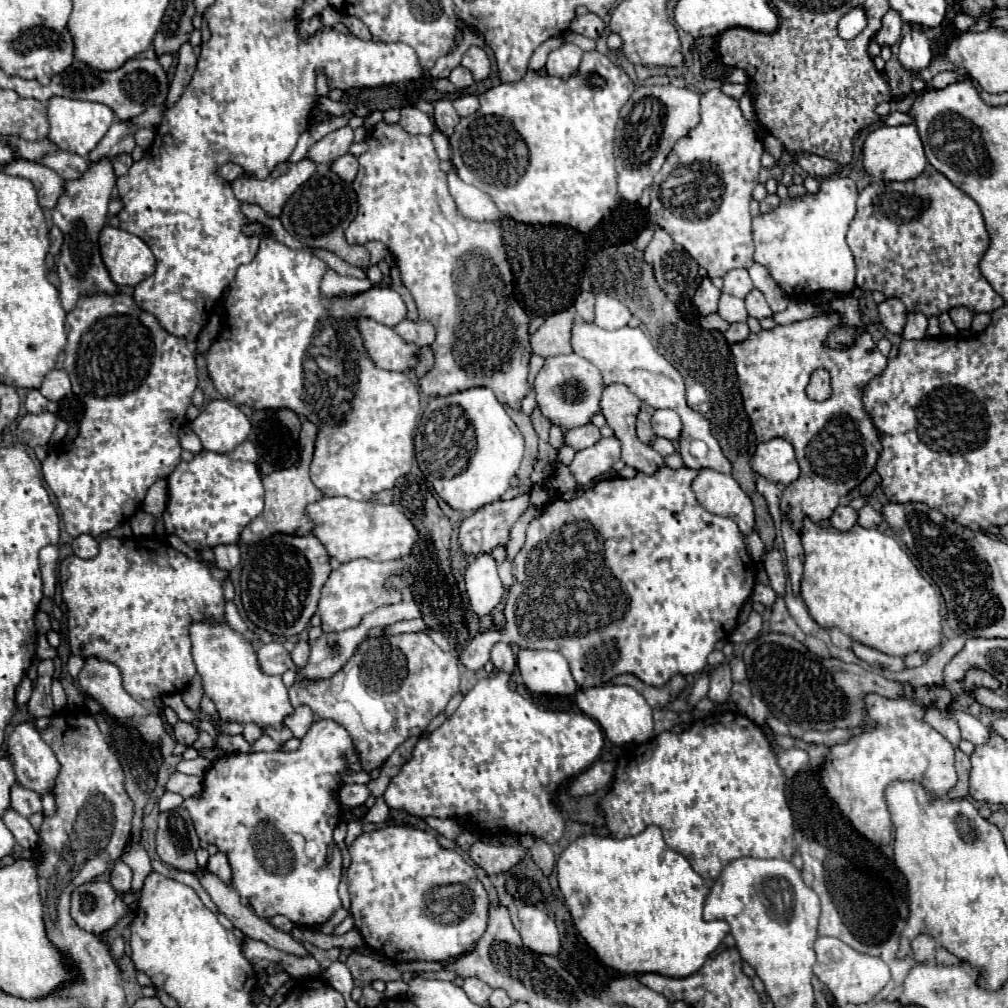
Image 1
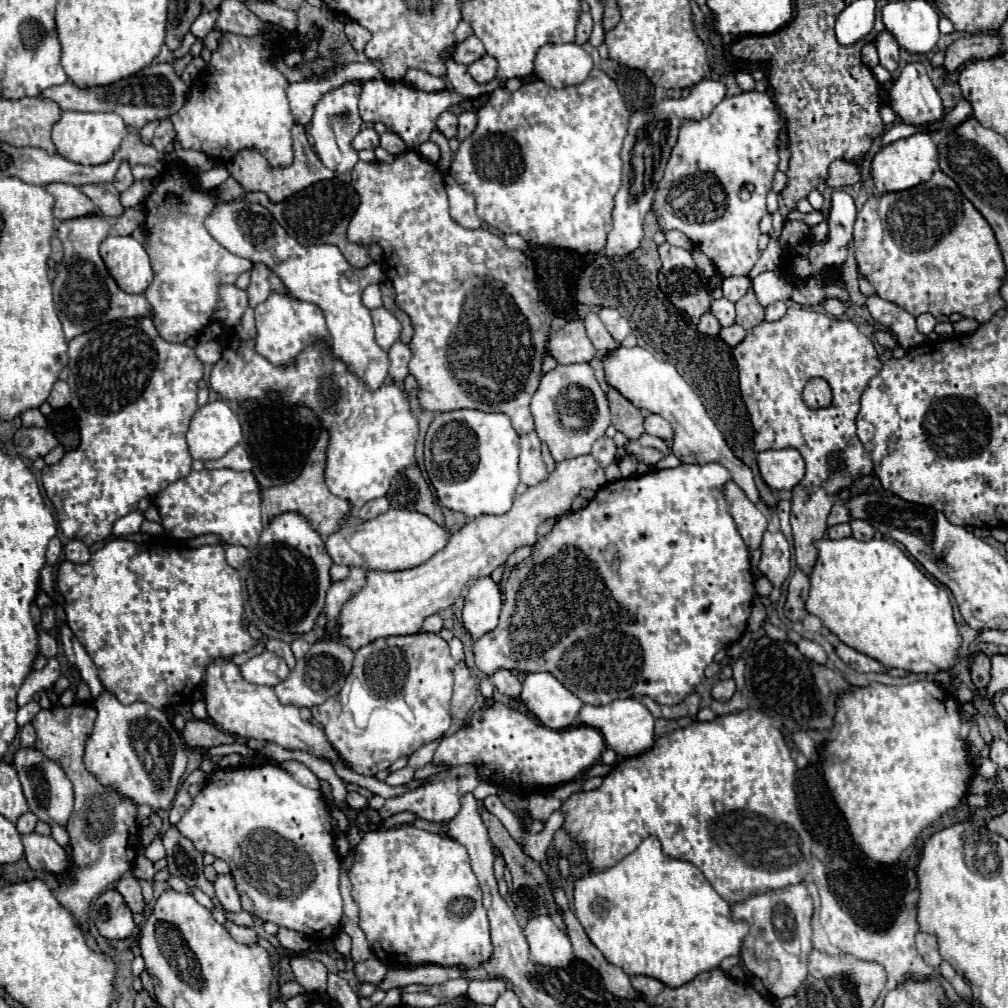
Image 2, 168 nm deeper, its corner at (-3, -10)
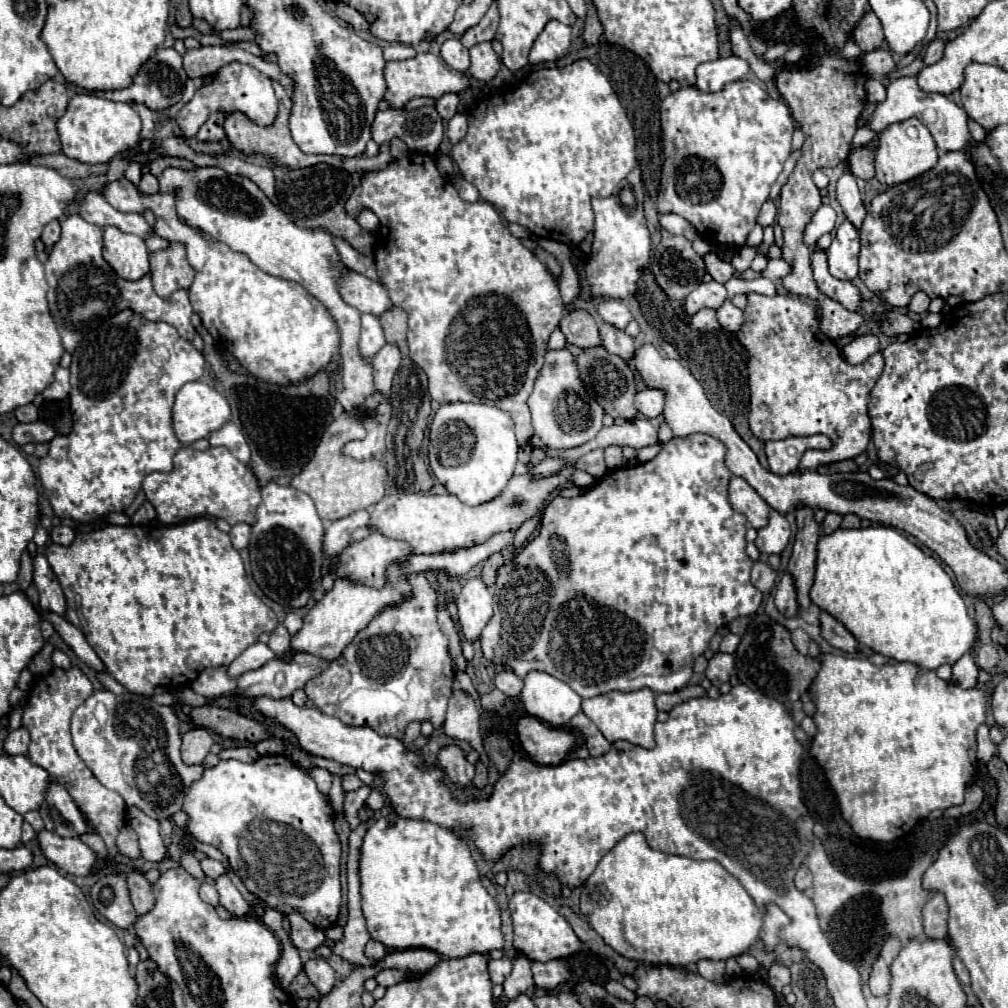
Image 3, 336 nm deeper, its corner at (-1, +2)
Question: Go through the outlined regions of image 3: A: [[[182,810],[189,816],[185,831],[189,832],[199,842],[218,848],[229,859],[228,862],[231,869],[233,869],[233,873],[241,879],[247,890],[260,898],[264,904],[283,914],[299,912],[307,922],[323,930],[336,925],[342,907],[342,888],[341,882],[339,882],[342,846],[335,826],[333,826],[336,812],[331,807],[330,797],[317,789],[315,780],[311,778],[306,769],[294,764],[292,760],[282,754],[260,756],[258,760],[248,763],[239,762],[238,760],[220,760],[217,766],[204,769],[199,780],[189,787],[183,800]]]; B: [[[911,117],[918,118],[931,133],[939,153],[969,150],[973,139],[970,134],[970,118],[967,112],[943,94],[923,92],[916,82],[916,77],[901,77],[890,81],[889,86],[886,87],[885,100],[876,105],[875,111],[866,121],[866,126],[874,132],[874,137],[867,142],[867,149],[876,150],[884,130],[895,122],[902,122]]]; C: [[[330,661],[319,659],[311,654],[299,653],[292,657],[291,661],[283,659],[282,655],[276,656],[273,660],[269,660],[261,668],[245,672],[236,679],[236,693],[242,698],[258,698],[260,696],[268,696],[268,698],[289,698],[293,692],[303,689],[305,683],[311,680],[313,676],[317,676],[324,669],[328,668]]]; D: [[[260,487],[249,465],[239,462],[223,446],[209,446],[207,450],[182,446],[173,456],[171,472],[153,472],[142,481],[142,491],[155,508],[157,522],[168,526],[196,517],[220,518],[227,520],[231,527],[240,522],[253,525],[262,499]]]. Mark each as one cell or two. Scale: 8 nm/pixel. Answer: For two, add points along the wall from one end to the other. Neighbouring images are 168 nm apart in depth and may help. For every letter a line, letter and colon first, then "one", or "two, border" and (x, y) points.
A: one
B: one
C: one
D: one

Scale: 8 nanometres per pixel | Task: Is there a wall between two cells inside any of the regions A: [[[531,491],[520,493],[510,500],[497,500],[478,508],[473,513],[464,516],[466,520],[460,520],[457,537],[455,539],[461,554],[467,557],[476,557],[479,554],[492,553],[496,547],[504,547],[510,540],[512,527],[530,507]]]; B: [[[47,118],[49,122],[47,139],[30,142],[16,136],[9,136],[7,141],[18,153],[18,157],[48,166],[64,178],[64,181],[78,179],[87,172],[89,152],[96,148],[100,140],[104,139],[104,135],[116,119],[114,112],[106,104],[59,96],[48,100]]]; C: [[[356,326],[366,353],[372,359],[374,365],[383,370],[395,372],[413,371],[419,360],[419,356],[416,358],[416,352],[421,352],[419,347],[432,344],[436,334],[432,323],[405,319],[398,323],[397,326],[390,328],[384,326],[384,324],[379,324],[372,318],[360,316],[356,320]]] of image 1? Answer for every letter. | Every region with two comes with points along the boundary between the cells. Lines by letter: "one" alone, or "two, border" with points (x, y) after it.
A: one
B: two, border (47, 139), (50, 139), (61, 149), (86, 157)
C: two, border (393, 328), (405, 341), (419, 346)

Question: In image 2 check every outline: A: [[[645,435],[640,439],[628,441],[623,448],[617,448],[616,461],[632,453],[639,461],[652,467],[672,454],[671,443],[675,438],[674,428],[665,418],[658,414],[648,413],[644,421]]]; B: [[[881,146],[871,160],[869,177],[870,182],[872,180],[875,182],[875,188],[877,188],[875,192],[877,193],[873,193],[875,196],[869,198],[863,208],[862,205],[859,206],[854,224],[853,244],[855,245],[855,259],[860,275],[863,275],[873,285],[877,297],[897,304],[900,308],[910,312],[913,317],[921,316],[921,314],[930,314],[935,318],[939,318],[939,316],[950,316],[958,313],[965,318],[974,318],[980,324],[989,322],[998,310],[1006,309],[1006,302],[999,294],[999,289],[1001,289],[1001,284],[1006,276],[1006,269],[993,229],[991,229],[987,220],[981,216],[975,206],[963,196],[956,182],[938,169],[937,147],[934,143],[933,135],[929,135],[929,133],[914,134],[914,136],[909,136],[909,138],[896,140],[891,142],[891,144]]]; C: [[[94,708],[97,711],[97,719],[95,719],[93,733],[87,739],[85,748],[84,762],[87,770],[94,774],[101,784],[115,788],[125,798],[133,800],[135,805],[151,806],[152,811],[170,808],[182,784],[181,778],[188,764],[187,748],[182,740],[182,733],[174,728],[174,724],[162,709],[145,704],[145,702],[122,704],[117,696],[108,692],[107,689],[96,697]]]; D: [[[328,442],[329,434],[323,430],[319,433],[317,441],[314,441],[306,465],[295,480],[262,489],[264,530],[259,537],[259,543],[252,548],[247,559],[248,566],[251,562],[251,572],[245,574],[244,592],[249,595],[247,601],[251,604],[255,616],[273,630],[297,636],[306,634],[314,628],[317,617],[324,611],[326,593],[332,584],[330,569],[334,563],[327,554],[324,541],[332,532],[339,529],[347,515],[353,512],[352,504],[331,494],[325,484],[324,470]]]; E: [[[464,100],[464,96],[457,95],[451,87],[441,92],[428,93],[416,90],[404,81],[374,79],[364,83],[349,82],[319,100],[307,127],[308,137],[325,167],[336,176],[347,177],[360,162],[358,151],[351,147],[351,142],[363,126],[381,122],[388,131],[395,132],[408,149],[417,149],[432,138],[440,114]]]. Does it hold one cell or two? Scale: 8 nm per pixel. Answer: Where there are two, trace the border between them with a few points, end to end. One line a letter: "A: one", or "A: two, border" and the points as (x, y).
A: two, border (645, 433), (660, 437), (670, 444)
B: two, border (937, 168), (927, 181), (898, 191), (876, 193)
C: one
D: two, border (264, 527), (280, 513), (295, 511), (300, 513), (324, 540)
E: two, border (361, 83), (357, 111), (364, 125)

